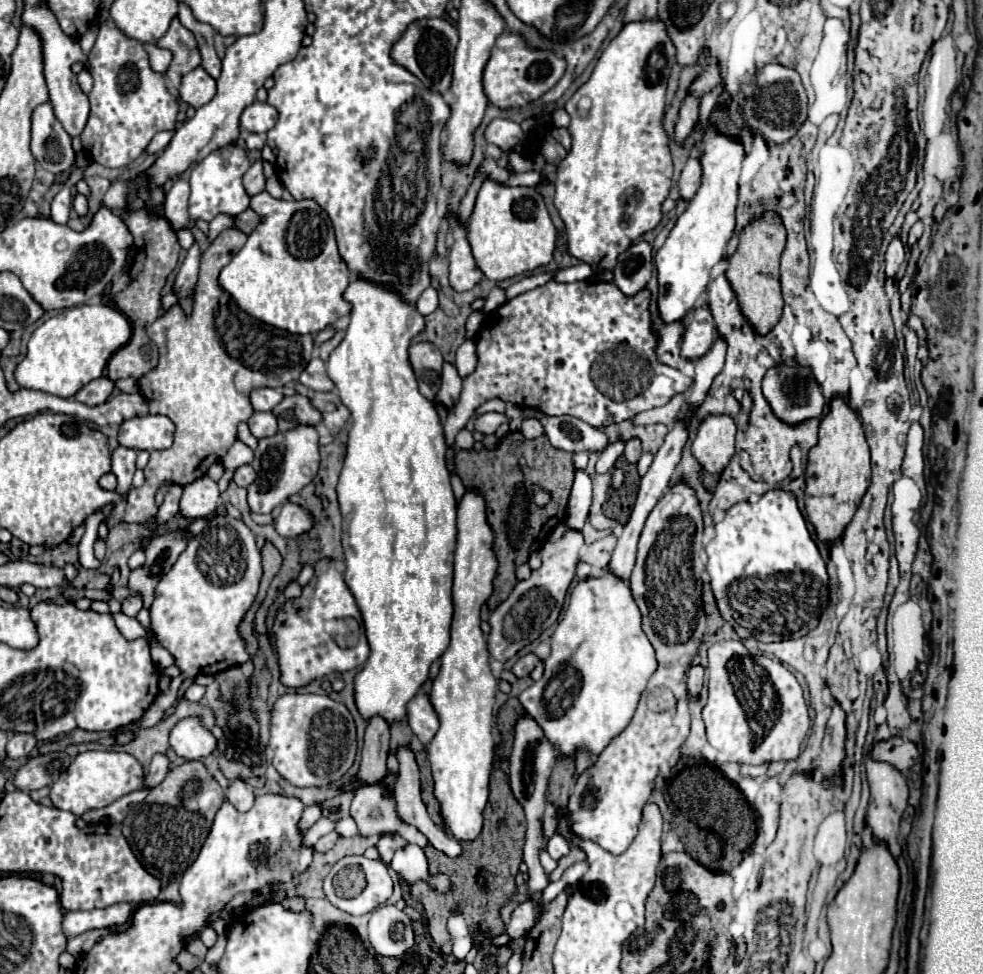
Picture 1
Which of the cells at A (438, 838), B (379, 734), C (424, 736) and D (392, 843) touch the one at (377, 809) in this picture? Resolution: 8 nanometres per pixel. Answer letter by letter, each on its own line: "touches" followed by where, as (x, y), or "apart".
A: touches (399, 816)
B: touches (367, 783)
C: apart
D: touches (401, 837)

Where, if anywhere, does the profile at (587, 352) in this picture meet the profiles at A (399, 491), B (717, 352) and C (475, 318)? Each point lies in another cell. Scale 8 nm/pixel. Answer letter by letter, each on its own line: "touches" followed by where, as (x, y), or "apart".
A: touches (443, 434)
B: touches (691, 385)
C: touches (480, 327)

